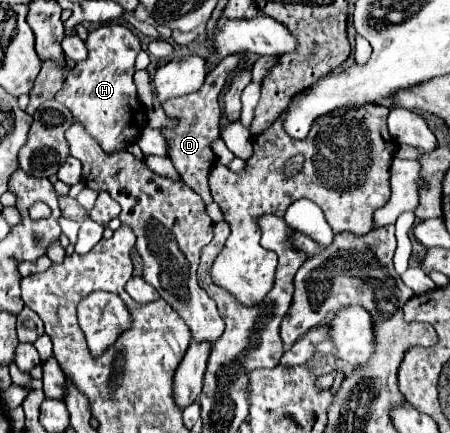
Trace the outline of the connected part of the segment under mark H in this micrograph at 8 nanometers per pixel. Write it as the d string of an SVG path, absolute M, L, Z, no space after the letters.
M103 24L101 28L89 32L87 40L87 60L77 62L75 68L67 74L67 80L57 92L57 100L65 104L75 120L79 120L85 132L105 150L115 152L133 144L139 138L139 112L143 110L143 128L145 128L145 108L139 102L137 88L133 82L135 58L141 52L139 38L123 24Z

